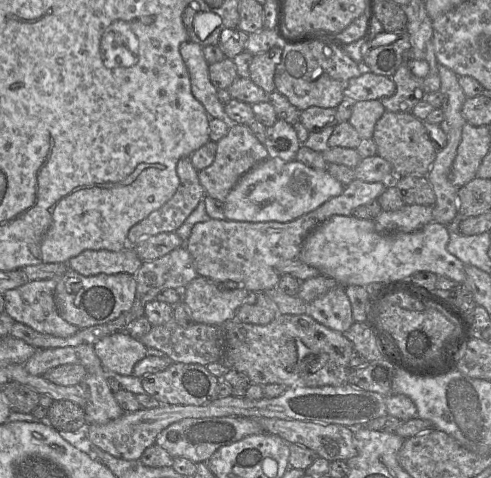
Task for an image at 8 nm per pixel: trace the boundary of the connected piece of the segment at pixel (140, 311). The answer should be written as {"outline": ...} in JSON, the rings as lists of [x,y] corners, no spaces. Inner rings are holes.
{"outline":[[[185,246],[174,249],[156,260],[143,262],[135,274],[137,289],[133,306],[130,310],[123,312],[118,318],[106,323],[109,330],[112,333],[125,331],[126,326],[131,321],[144,315],[146,304],[150,301],[156,300],[156,296],[161,291],[169,288],[181,291],[198,276],[199,275],[195,269],[193,258]]]}

